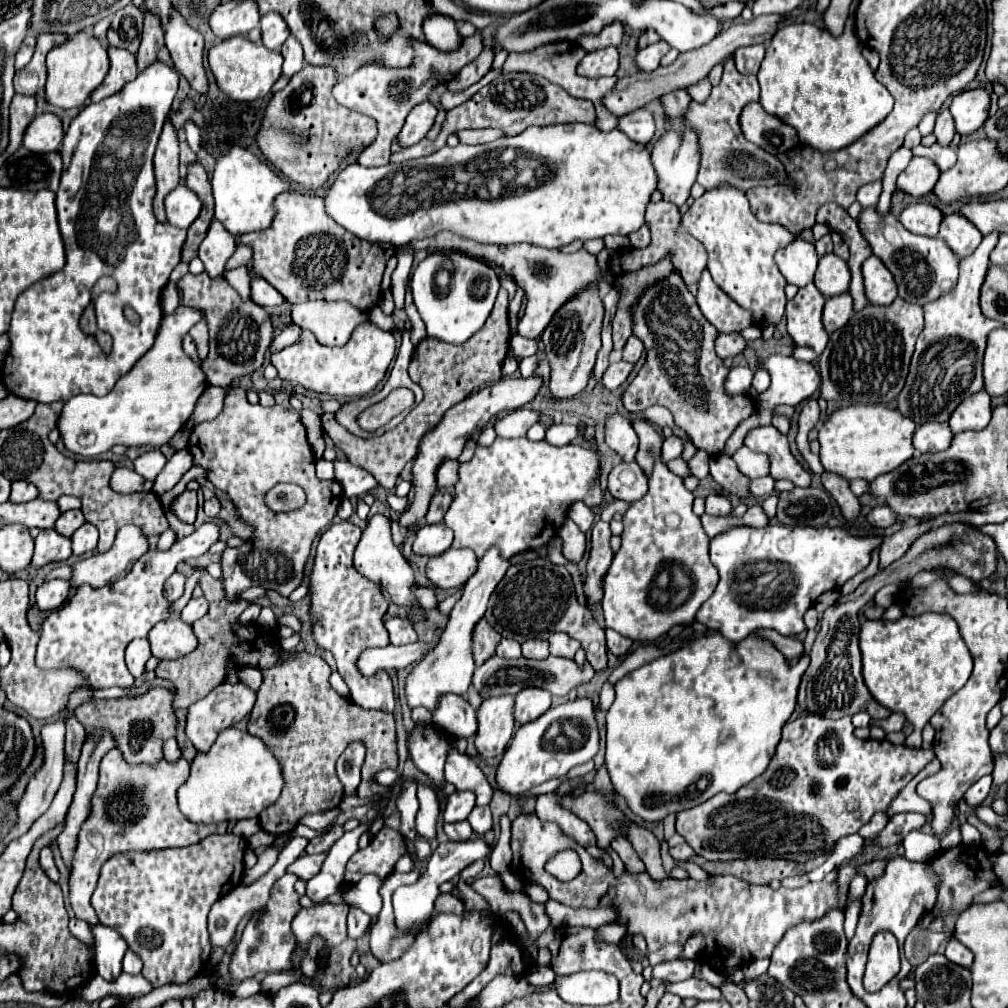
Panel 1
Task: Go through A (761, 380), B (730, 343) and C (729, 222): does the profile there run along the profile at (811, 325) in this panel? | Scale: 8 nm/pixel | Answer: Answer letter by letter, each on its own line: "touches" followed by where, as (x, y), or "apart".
A: apart
B: apart
C: touches (784, 307)

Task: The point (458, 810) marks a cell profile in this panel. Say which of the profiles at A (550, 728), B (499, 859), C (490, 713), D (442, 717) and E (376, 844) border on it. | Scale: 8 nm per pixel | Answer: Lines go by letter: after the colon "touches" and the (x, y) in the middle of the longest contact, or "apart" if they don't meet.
A: apart
B: apart
C: apart
D: apart
E: apart

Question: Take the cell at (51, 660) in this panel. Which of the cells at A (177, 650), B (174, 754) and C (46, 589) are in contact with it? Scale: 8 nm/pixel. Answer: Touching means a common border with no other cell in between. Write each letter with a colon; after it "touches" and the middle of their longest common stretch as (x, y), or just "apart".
A: touches (155, 624)
B: apart
C: touches (63, 603)

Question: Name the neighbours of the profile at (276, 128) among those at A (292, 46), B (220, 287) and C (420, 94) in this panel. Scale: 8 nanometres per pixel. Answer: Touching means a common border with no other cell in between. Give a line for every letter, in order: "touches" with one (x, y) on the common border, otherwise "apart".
A: touches (298, 70)
B: apart
C: touches (340, 102)

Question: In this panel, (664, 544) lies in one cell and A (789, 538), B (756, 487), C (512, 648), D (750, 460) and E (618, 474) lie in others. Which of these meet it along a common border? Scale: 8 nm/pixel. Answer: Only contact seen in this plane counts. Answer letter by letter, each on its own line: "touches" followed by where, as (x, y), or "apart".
A: touches (717, 583)
B: apart
C: apart
D: apart
E: touches (644, 494)

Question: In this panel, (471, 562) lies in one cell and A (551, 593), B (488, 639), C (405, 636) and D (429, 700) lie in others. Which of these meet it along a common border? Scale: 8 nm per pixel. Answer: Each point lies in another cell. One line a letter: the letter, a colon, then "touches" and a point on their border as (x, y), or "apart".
A: apart
B: apart
C: apart
D: touches (471, 575)

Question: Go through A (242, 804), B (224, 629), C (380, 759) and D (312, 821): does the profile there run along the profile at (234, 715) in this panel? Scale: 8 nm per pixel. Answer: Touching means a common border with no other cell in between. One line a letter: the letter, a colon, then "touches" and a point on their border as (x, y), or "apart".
A: touches (215, 739)
B: touches (206, 694)
C: touches (254, 702)
D: apart

